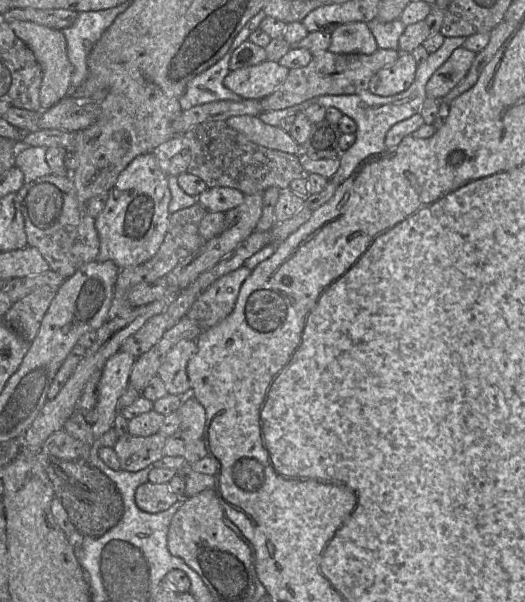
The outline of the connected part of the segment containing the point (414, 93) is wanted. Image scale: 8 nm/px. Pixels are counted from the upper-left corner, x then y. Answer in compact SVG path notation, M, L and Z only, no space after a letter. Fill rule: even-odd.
M446 37L442 46L437 51L429 54L426 61L417 67L415 78L411 86L399 94L381 97L372 94L369 90L366 90L354 95L324 95L281 110L264 111L259 115L259 118L268 125L279 126L280 121L288 115L304 111L304 109L311 104L319 104L325 108L337 108L344 115L353 119L357 124L357 130L355 132L356 141L353 146L340 156L339 168L331 179L329 179L329 181L335 184L341 184L353 173L362 160L370 155L378 154L387 150L385 137L392 126L400 121L410 118L416 113L419 113L421 105L427 98L426 84L434 72L450 57L452 52L463 46L465 39L466 37Z

